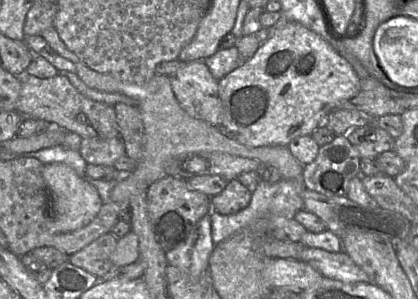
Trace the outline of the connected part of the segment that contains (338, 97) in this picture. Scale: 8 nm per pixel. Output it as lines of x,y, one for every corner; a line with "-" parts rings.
277,22
274,35
243,65
219,80
218,94
223,104
221,129
230,138
249,147
288,146
295,138
311,135
329,113
358,95
361,79
353,66
321,36
300,23

